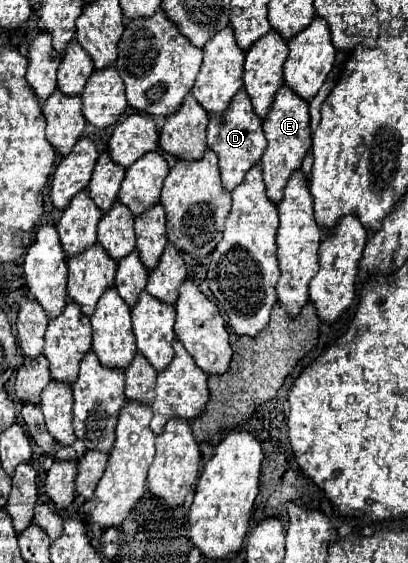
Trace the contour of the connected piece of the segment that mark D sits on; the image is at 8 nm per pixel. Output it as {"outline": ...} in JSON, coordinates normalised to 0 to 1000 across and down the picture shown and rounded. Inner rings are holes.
{"outline":[[[588,158],[574,169],[574,179],[564,179],[564,187],[554,190],[554,201],[544,201],[544,208],[515,208],[510,261],[534,272],[544,325],[559,339],[569,339],[578,329],[588,329],[598,321],[603,304],[627,286],[637,286],[647,261],[652,261],[652,243],[642,233],[642,211],[623,201],[623,194],[613,187],[613,172],[603,172],[598,158]]]}

